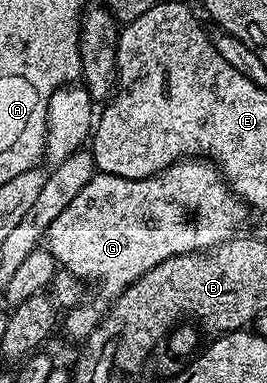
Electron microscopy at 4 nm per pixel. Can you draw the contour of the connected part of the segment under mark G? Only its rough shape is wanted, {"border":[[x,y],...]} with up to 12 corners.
{"border":[[213,161],[95,172],[44,245],[109,303],[246,221]]}

